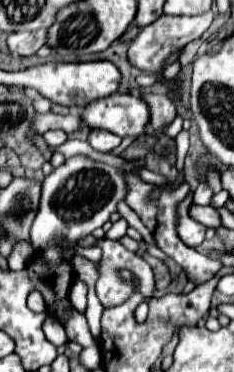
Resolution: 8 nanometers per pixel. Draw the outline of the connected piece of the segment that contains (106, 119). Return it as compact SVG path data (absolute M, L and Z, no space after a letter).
M114 93L100 101L92 101L82 111L82 121L90 129L106 129L118 137L142 139L150 125L150 107L142 97Z

